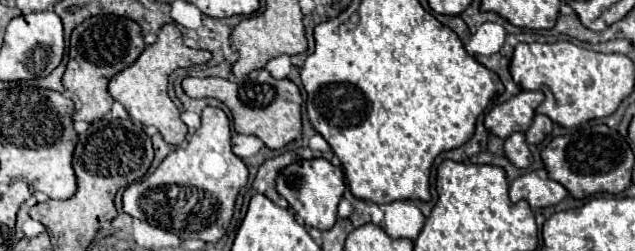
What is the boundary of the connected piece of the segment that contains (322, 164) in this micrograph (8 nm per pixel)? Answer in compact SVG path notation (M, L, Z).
M316 157L316 159L308 159L308 161L306 159L294 161L288 167L284 167L276 177L278 195L290 203L290 207L304 221L304 225L316 227L320 231L326 231L334 225L334 221L338 217L336 207L338 207L338 201L340 201L344 189L346 189L344 173L340 171L340 167L334 167L324 157Z

